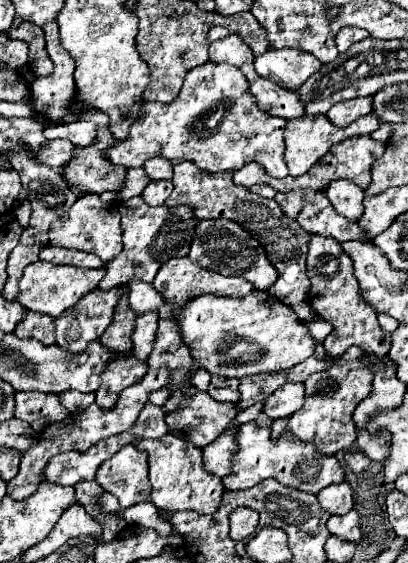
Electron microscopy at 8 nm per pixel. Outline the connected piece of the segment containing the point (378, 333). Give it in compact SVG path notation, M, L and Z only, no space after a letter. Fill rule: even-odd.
M313 234L309 240L307 276L311 280L309 290L311 306L315 308L315 312L321 314L323 320L327 320L333 326L333 332L323 342L327 354L337 358L353 344L379 356L385 356L389 352L391 336L379 328L377 312L359 296L359 284L353 276L353 262L341 248L341 242L331 240L331 236Z

